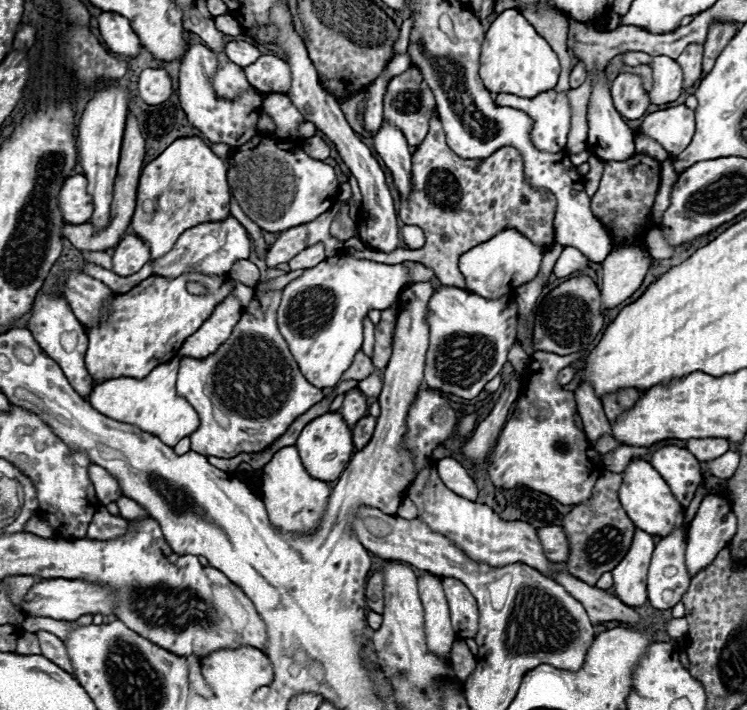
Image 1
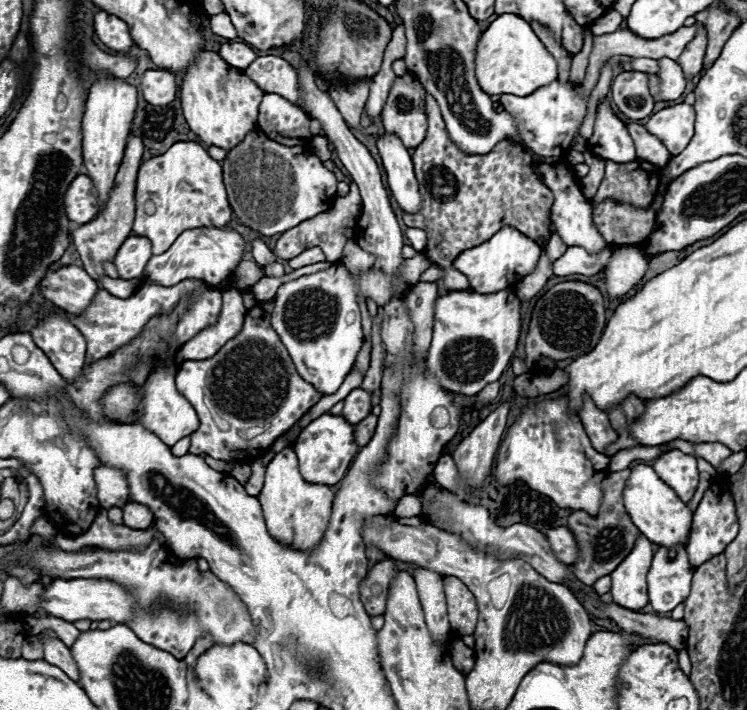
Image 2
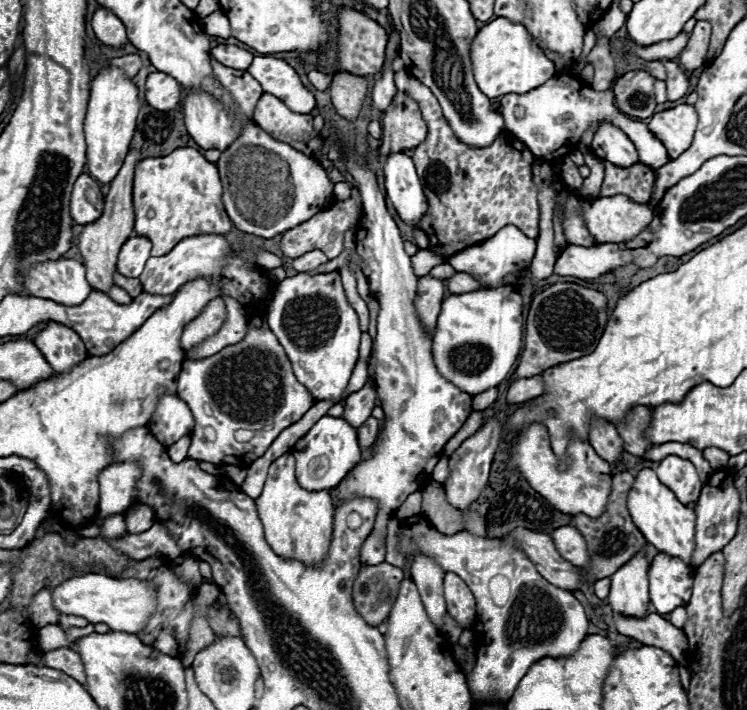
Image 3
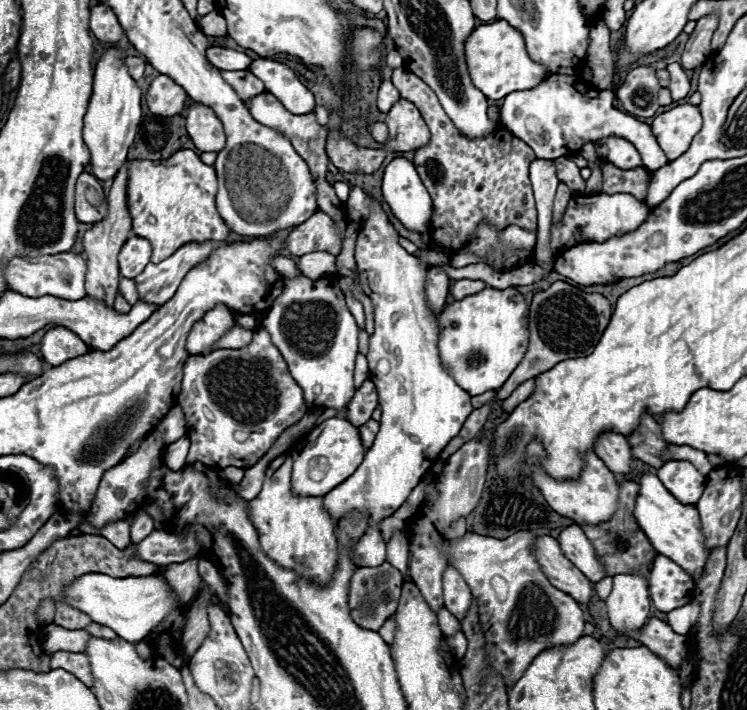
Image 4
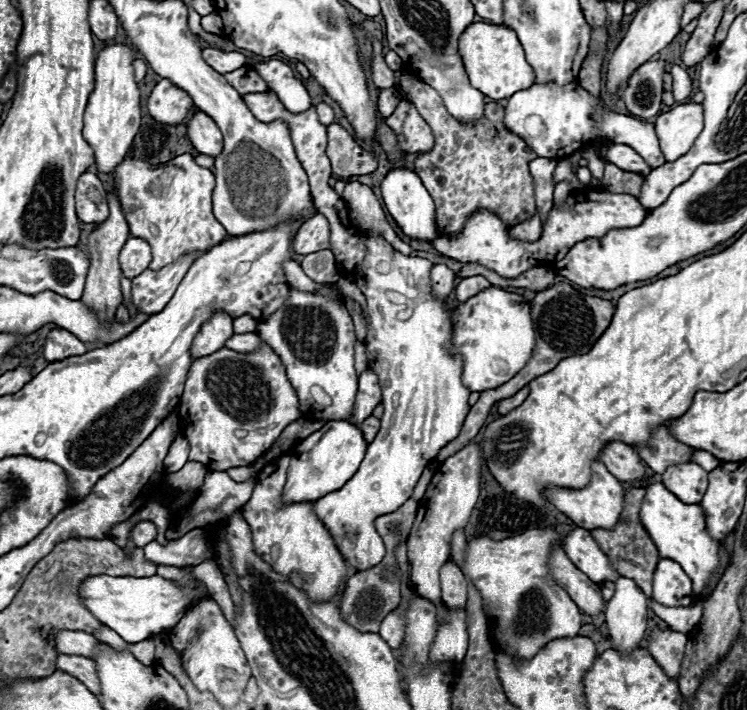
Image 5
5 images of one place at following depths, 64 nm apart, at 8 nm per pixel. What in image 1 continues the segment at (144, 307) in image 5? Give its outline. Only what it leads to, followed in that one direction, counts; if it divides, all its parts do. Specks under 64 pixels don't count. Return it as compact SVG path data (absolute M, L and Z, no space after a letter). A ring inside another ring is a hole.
M228 216L220 222L204 222L198 224L194 228L190 228L188 232L184 232L180 236L180 240L174 244L172 252L168 252L166 256L162 256L160 260L154 260L156 276L164 276L164 278L176 278L184 272L208 272L208 274L228 274L228 270L232 268L232 264L236 260L246 260L252 252L252 238L246 232L246 228L234 218Z

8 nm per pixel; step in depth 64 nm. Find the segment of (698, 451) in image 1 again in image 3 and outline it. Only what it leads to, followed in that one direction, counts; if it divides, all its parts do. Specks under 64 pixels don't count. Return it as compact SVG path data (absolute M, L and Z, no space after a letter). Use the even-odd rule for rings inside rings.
M704 448L702 456L712 464L714 470L720 470L728 462L728 458L730 458L728 452L724 452L722 448Z

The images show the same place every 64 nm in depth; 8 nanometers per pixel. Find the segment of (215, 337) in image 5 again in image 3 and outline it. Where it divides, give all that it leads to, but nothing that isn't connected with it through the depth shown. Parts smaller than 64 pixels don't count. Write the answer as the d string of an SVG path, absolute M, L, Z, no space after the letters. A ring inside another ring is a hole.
M212 298L202 308L202 312L184 326L184 332L182 332L182 338L180 338L180 346L184 350L194 348L206 336L216 334L220 330L220 326L222 326L224 318L226 318L226 310L224 310L222 298Z

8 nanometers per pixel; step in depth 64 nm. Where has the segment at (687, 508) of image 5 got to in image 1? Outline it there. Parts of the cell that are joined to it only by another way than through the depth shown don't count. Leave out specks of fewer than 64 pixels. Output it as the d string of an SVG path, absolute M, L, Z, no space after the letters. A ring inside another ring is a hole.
M632 458L622 474L624 476L622 476L622 484L618 490L618 498L620 498L620 504L624 506L626 514L630 516L630 520L638 528L644 528L644 532L648 532L652 536L664 538L674 528L686 526L684 508L674 500L668 484L662 480L662 476L646 460Z

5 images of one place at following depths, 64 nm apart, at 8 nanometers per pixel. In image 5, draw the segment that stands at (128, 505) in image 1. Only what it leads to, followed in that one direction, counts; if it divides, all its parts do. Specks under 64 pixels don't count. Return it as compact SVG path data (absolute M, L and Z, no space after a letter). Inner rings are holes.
M142 520L134 526L132 530L132 540L138 548L142 548L144 544L148 544L148 540L154 540L156 538L156 526L150 522L150 520Z

